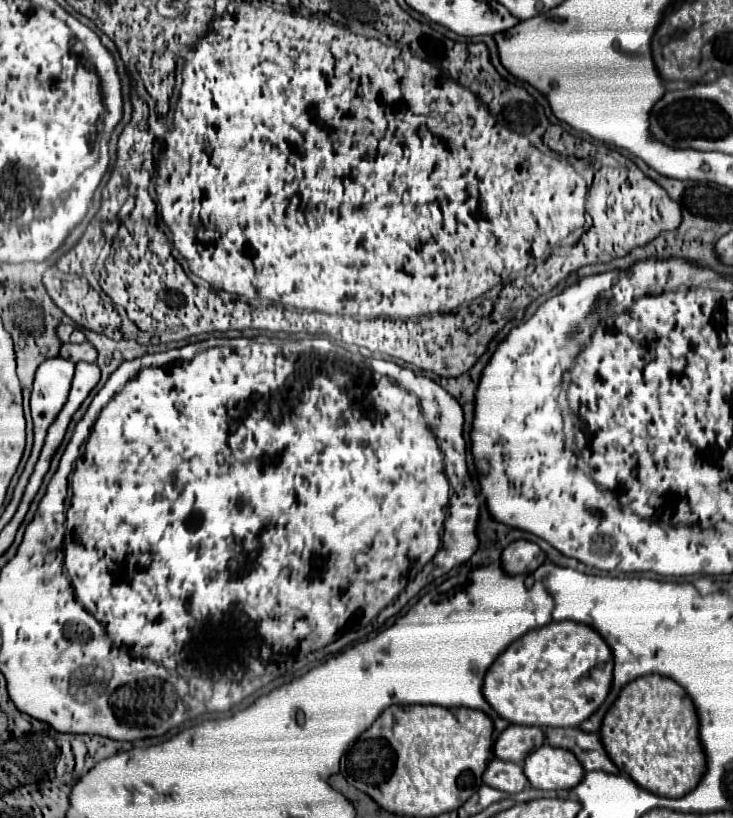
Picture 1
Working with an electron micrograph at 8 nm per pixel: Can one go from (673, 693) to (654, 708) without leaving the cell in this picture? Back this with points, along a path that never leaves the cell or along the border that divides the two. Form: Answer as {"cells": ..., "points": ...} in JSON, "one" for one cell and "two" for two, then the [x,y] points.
{"cells":"one","points":[[664,703]]}

